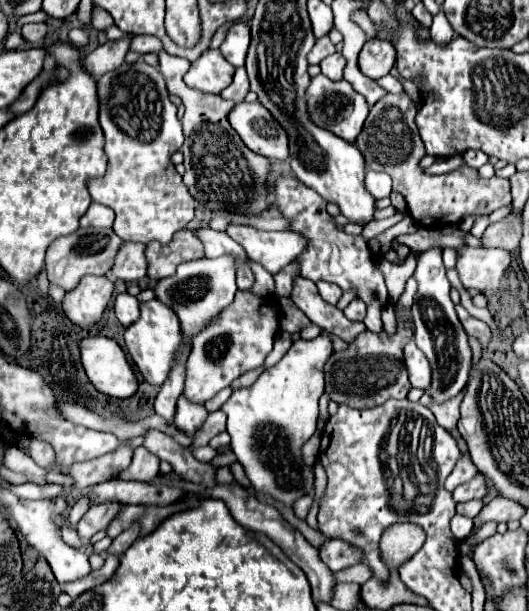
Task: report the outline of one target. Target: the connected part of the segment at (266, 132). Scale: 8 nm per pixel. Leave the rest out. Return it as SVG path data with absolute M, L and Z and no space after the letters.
M258 101L238 103L230 111L228 121L234 127L234 131L240 135L244 145L254 153L280 161L286 161L290 157L288 133L272 117L272 113Z

